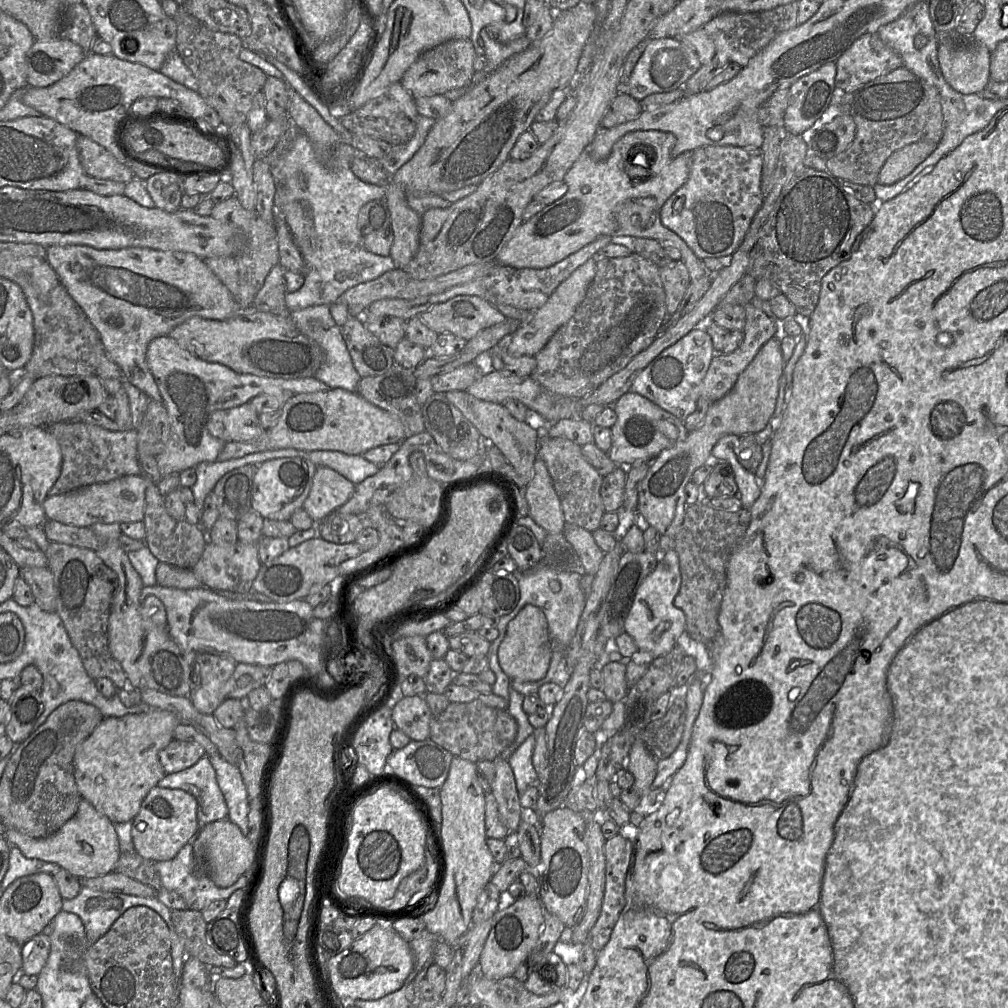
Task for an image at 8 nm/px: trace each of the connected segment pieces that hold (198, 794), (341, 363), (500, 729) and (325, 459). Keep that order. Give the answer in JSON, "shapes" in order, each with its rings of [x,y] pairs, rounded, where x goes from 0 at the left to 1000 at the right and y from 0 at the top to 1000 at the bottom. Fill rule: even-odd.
{"shapes":[[[[205,750],[188,762],[165,769],[156,780],[178,783],[193,791],[198,822],[207,816],[226,812],[225,798],[215,777],[214,766]]],[[[326,303],[308,304],[288,311],[288,314],[295,326],[312,337],[321,350],[321,359],[313,368],[312,374],[322,380],[326,385],[338,385],[347,389],[353,389],[357,372],[353,368],[342,338],[338,325],[333,322]],[[310,318],[315,318],[317,323],[310,323]]],[[[471,693],[467,696],[446,696],[437,709],[429,709],[427,733],[445,745],[450,751],[474,756],[489,755],[511,734],[512,714],[501,704],[485,701]]],[[[329,446],[309,447],[306,455],[313,462],[330,465],[352,481],[372,471],[377,465],[377,462],[363,456],[359,451],[345,451]]]]}

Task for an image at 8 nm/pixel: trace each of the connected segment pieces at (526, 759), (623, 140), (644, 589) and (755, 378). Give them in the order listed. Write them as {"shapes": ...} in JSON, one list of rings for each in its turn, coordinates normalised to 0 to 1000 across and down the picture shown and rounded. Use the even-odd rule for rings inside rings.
{"shapes":[[[[530,729],[524,730],[503,754],[511,772],[515,790],[526,780],[534,782],[534,770],[528,758]]],[[[653,129],[628,130],[616,136],[607,146],[602,158],[589,159],[583,148],[579,149],[561,173],[563,191],[551,200],[541,203],[526,217],[519,219],[509,235],[499,245],[492,256],[493,262],[509,266],[542,266],[565,252],[575,248],[595,234],[645,236],[659,244],[667,243],[676,251],[676,259],[682,265],[686,279],[701,272],[697,259],[667,228],[660,225],[655,217],[655,208],[661,198],[668,193],[683,178],[685,169],[685,150],[668,156],[667,147],[671,136],[665,131]]],[[[670,545],[656,548],[653,560],[634,581],[619,617],[619,627],[630,636],[633,646],[642,646],[648,653],[664,648],[681,624],[679,607],[669,600],[676,581],[674,553]]],[[[766,334],[733,372],[728,384],[703,403],[696,422],[685,428],[679,438],[657,446],[646,457],[644,466],[634,483],[633,508],[656,531],[669,534],[675,526],[682,503],[680,482],[687,477],[688,467],[706,452],[706,444],[712,437],[721,431],[731,433],[750,431],[764,419],[769,408],[773,378],[777,369],[775,337]]]]}

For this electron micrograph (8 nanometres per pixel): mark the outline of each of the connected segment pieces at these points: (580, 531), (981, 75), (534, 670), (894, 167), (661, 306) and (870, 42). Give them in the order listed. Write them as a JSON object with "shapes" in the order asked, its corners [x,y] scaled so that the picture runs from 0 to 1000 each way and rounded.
{"shapes":[[[[561,518],[559,530],[573,551],[579,567],[590,570],[600,549],[591,540],[587,529],[573,521]]],[[[959,39],[954,45],[931,45],[931,61],[938,81],[954,93],[971,92],[982,80],[983,52],[972,42]]],[[[524,599],[504,618],[500,634],[494,644],[495,659],[507,675],[529,677],[541,672],[547,653],[548,645],[542,611],[537,603]]],[[[913,140],[887,150],[871,174],[871,182],[885,184],[902,174],[929,147],[931,142]]],[[[631,251],[620,255],[592,255],[591,271],[579,298],[567,315],[531,352],[533,364],[528,371],[529,375],[548,390],[575,396],[621,364],[630,352],[644,344],[659,327],[663,311],[654,268],[650,261]]],[[[870,32],[849,39],[828,63],[828,86],[838,91],[896,66],[893,55]]]]}

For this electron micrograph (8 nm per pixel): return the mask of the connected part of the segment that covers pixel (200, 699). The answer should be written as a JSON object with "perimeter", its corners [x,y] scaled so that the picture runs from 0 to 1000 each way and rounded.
{"perimeter":[[[196,648],[190,665],[188,693],[199,707],[211,706],[226,692],[234,658],[207,648]]]}

